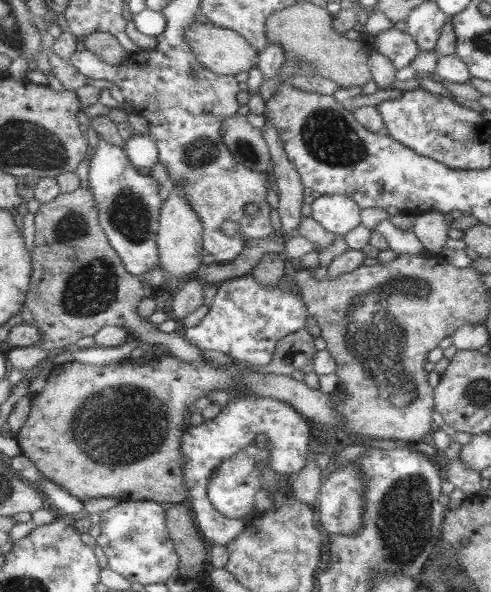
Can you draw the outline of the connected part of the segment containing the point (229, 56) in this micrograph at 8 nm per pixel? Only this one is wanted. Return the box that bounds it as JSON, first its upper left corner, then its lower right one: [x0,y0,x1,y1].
[184,21,260,74]

